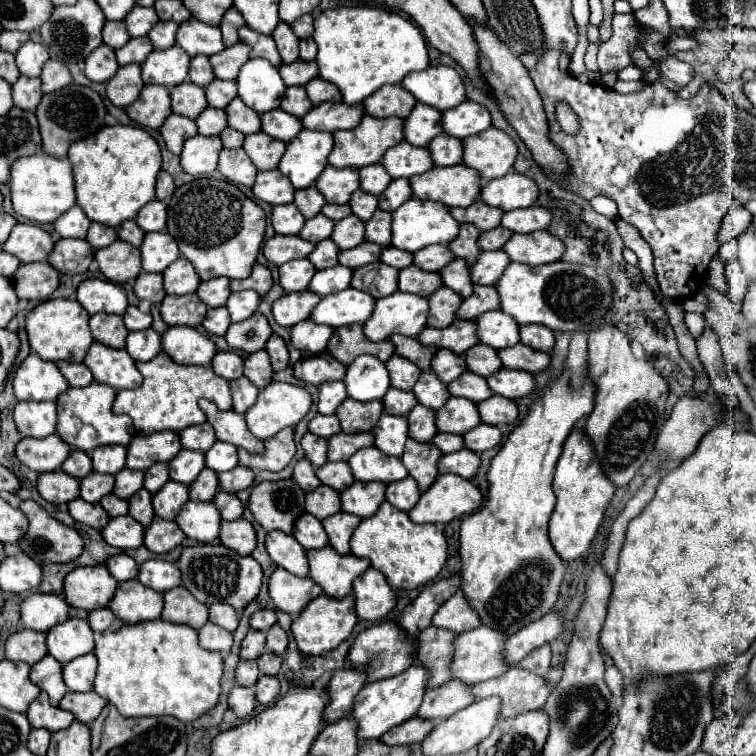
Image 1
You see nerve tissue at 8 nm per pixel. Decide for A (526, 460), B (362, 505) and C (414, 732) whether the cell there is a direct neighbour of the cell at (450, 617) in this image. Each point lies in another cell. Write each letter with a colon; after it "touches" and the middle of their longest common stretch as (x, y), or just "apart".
A: touches (471, 606)
B: apart
C: apart

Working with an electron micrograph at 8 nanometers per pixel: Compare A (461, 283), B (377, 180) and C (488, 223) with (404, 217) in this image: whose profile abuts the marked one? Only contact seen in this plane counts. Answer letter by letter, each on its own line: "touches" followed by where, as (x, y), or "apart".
A: apart
B: apart
C: touches (453, 216)

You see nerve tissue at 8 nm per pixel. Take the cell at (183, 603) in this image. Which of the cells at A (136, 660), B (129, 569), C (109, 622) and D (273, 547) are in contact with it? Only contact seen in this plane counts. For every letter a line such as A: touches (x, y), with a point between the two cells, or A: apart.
A: touches (179, 623)
B: apart
C: apart
D: apart

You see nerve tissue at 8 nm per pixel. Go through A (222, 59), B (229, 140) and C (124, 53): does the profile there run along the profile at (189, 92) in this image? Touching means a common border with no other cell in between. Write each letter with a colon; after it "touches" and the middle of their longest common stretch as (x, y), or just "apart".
A: apart
B: apart
C: apart

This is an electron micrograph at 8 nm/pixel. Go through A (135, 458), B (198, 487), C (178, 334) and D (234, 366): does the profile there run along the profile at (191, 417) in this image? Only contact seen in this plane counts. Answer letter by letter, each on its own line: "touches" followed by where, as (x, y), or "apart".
A: touches (158, 431)
B: apart
C: touches (183, 364)
D: touches (218, 374)

